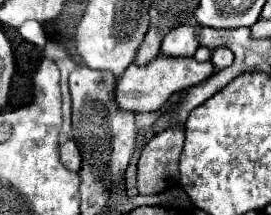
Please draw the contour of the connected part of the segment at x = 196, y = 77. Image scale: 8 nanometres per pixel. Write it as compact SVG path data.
M158 55L154 57L154 61L146 63L146 65L136 65L132 63L122 77L118 77L116 83L116 103L126 109L126 111L134 111L134 113L146 113L146 111L158 111L170 95L180 93L188 87L194 87L198 83L202 83L204 79L208 79L214 73L214 67L208 63L198 63L194 57L168 57L168 55Z

